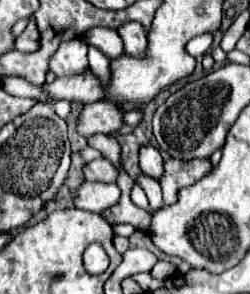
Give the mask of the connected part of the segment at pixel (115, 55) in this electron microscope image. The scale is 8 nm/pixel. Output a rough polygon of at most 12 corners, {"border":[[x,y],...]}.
{"border":[[94,28],[86,44],[98,48],[110,62],[124,56],[116,30]]}

